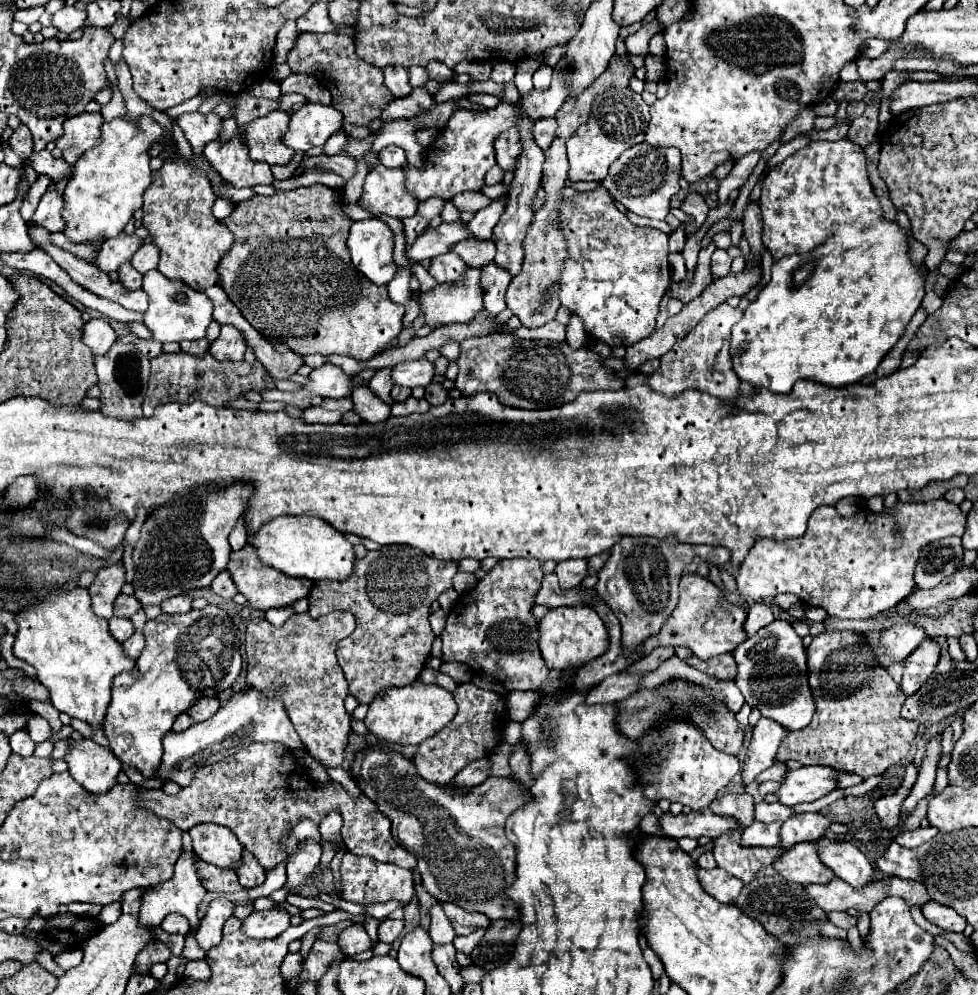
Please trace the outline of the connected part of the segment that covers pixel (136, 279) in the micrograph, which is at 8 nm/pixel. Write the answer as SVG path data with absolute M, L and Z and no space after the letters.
M130 262L122 264L118 270L120 282L128 288L128 290L138 290L142 286L142 274L138 270L134 270L134 266Z

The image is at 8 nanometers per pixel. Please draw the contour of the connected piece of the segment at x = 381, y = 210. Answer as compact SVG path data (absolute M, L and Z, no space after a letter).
M378 164L368 172L364 180L364 190L358 206L362 206L372 216L386 214L404 220L416 214L418 202L404 190L402 168L392 170Z

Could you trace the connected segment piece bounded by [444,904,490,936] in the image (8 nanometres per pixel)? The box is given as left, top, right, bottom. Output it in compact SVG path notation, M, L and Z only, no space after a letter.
M444 904L444 912L448 916L448 920L452 922L452 928L456 932L456 936L464 936L470 934L476 928L488 928L490 920L480 914L480 912L466 912L454 904Z

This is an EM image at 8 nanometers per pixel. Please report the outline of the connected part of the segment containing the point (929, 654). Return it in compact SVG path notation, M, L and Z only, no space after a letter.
M926 638L906 660L904 660L904 676L902 676L902 692L912 696L934 672L940 656L940 644L934 638Z

